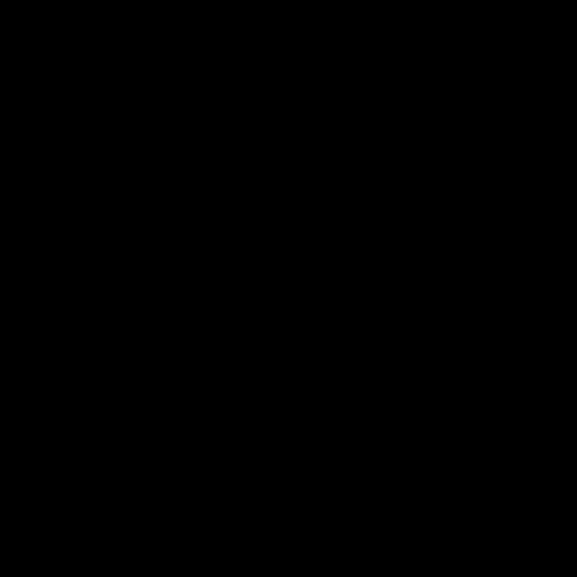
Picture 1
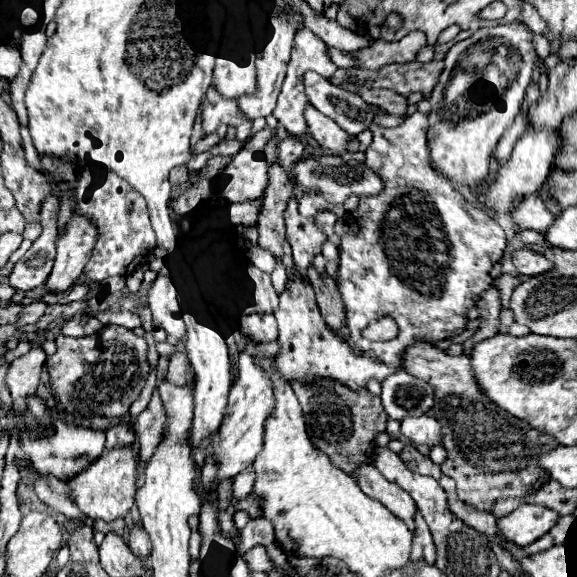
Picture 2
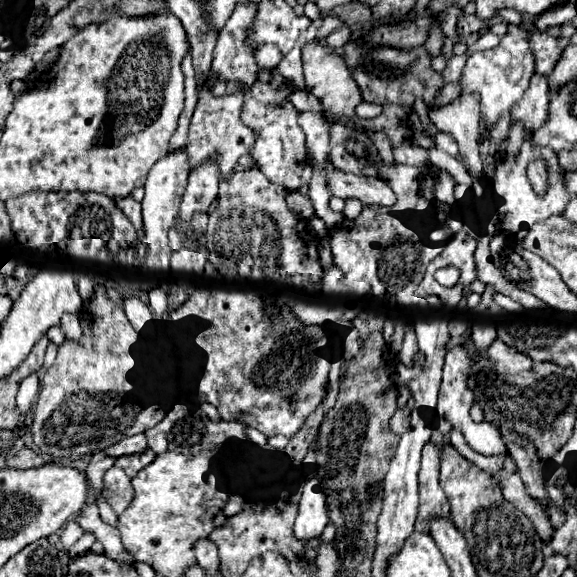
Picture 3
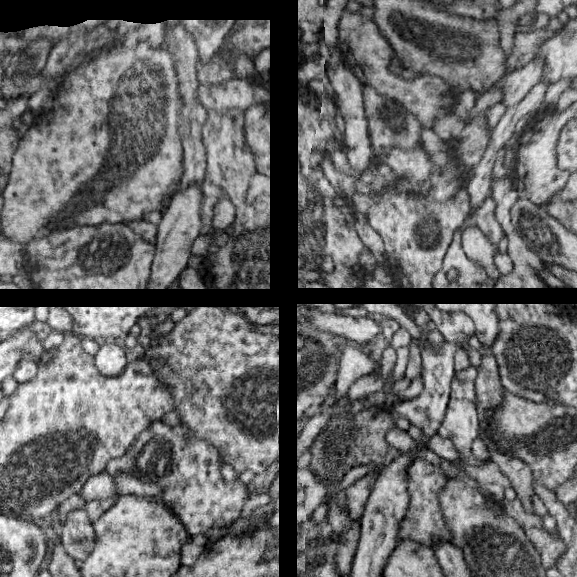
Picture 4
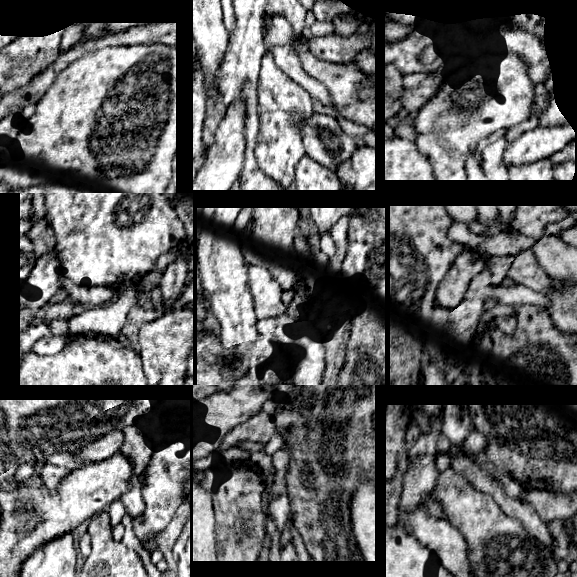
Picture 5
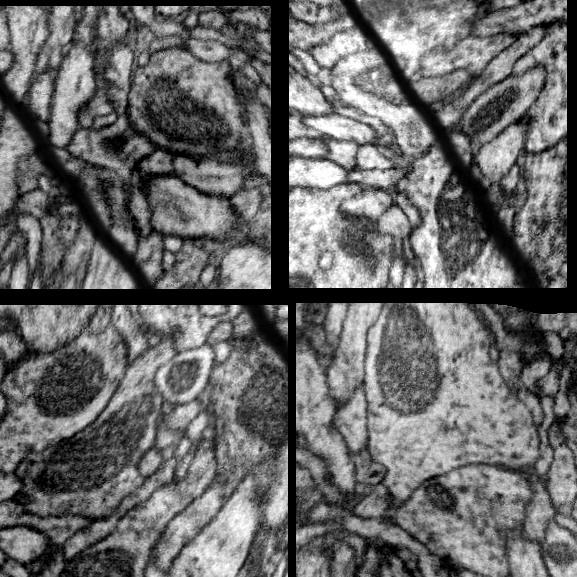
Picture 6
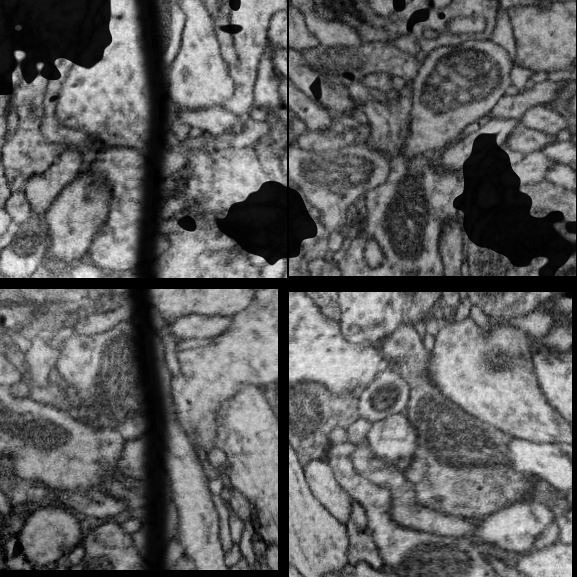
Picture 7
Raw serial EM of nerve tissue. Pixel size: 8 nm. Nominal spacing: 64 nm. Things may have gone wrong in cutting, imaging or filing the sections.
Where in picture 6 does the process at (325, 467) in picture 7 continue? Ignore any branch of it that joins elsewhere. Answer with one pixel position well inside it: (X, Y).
(184, 528)

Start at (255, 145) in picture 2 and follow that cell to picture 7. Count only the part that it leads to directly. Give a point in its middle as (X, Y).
(255, 128)

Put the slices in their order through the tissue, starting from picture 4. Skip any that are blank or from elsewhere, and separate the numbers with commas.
4, 3, 5, 6, 2, 7

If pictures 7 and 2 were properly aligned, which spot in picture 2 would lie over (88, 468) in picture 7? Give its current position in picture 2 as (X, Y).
(73, 469)

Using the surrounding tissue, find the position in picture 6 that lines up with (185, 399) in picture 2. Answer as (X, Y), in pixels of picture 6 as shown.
(90, 124)

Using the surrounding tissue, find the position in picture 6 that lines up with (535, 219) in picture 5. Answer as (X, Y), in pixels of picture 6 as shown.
(341, 160)

